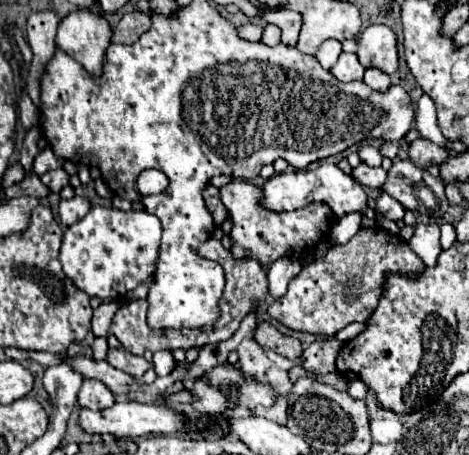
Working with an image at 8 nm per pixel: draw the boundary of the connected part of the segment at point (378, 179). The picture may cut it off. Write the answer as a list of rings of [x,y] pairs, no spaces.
[[[360,163],[356,169],[352,169],[352,177],[356,177],[360,185],[378,189],[386,181],[386,171],[382,167],[368,167],[366,163]]]

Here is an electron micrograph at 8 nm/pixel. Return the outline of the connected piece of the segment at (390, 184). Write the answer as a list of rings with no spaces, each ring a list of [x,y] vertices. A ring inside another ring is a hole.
[[[394,159],[394,165],[388,169],[388,181],[380,191],[392,195],[396,201],[400,201],[406,209],[418,211],[430,217],[442,215],[448,211],[448,199],[444,195],[444,183],[434,177],[430,171],[416,167],[412,161]],[[420,187],[430,189],[434,195],[434,205],[424,205],[420,197]]]

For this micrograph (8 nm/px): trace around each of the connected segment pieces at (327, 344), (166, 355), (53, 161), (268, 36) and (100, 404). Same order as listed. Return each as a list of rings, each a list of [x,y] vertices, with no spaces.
[[[318,339],[304,347],[300,363],[314,375],[316,373],[318,375],[334,373],[336,371],[334,361],[336,361],[336,355],[340,353],[340,347],[342,347],[342,343],[336,339]]]
[[[156,351],[152,363],[154,363],[154,371],[156,371],[160,377],[168,375],[168,373],[176,367],[176,361],[174,361],[174,357],[172,357],[170,351]]]
[[[44,149],[44,151],[40,151],[38,153],[38,157],[36,157],[36,161],[34,161],[34,173],[36,175],[44,175],[46,171],[50,171],[50,169],[60,169],[62,167],[62,163],[64,163],[64,159],[60,159],[60,157],[56,157],[50,149]]]
[[[266,25],[264,27],[264,37],[262,37],[262,41],[266,43],[266,45],[278,45],[280,43],[280,27],[276,27],[276,25]]]
[[[86,379],[80,387],[78,403],[80,403],[80,407],[100,411],[100,409],[114,405],[114,395],[112,395],[112,391],[108,391],[108,387],[104,387],[104,383],[100,383],[96,379]]]

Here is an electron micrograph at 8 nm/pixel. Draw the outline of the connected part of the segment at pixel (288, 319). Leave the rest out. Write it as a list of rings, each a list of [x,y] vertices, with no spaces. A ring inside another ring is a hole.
[[[360,229],[346,245],[334,245],[320,261],[312,261],[290,281],[288,293],[276,299],[268,313],[294,331],[308,331],[322,337],[334,337],[354,321],[368,321],[382,297],[384,275],[422,273],[424,263],[402,237],[392,237],[384,229]]]

